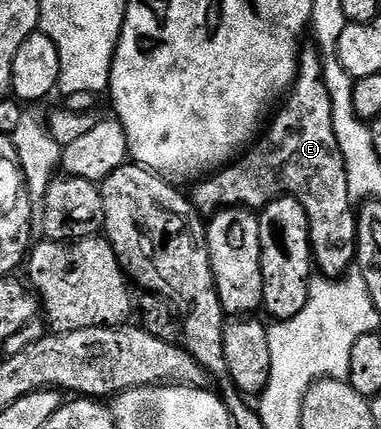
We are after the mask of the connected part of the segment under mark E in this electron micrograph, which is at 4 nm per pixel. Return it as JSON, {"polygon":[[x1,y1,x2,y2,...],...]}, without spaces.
{"polygon":[[303,48,299,52,298,76,261,136,226,168,219,169,217,173,212,173,197,182,189,190,188,196,197,213,203,215,213,215,219,209,231,207,261,211,277,197,294,197,308,215,312,261,317,272,323,277,332,278,344,278,351,272,358,251,358,223,352,205,350,209,352,198,348,191,346,164,340,151,340,143,336,143,336,131,332,123,332,99,328,95,322,55,317,48]]}

